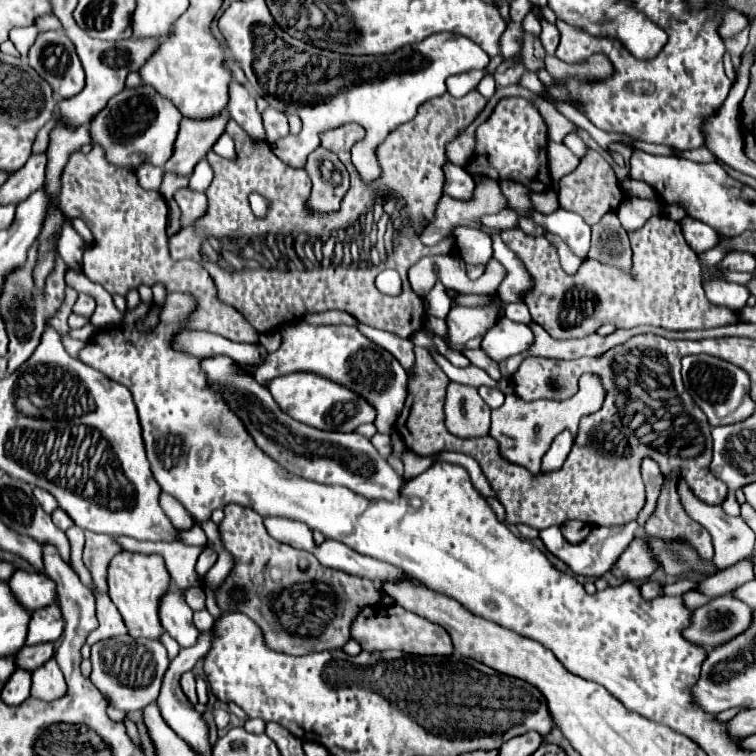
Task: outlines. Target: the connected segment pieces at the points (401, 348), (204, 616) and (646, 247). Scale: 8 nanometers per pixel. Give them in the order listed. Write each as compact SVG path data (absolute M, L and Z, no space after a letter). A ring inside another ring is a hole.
M357 325L357 327L361 327L361 333L373 341L375 345L387 349L409 375L413 373L411 369L415 367L415 353L413 353L411 339L401 339L397 335L389 335L387 331L381 331L381 329L375 329L369 325Z
M207 609L195 611L195 627L197 627L199 631L207 631L207 629L213 627L213 617L211 617L211 613L209 613Z
M655 215L641 229L629 231L629 239L633 249L633 277L609 265L601 265L599 261L585 261L575 275L569 275L561 269L559 255L545 237L527 235L519 227L505 229L503 241L511 251L515 251L535 279L535 289L531 297L525 299L533 323L539 323L555 339L579 339L593 335L605 323L613 323L621 329L653 325L669 331L681 331L721 327L737 321L733 311L723 305L715 305L705 297L705 289L701 285L701 263L697 253L687 245L677 221L667 215ZM605 267L609 267L609 275L605 275Z

